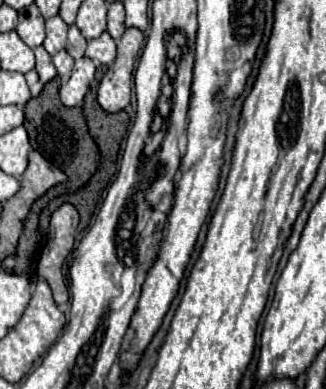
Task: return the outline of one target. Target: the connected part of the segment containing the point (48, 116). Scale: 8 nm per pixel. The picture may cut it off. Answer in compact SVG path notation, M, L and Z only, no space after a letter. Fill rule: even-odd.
M54 77L48 81L38 97L32 97L26 103L26 121L24 127L30 135L30 143L36 151L40 151L52 165L62 169L68 175L68 189L78 191L88 179L94 175L98 167L98 145L88 133L86 119L80 107L64 107L58 99L60 79Z

